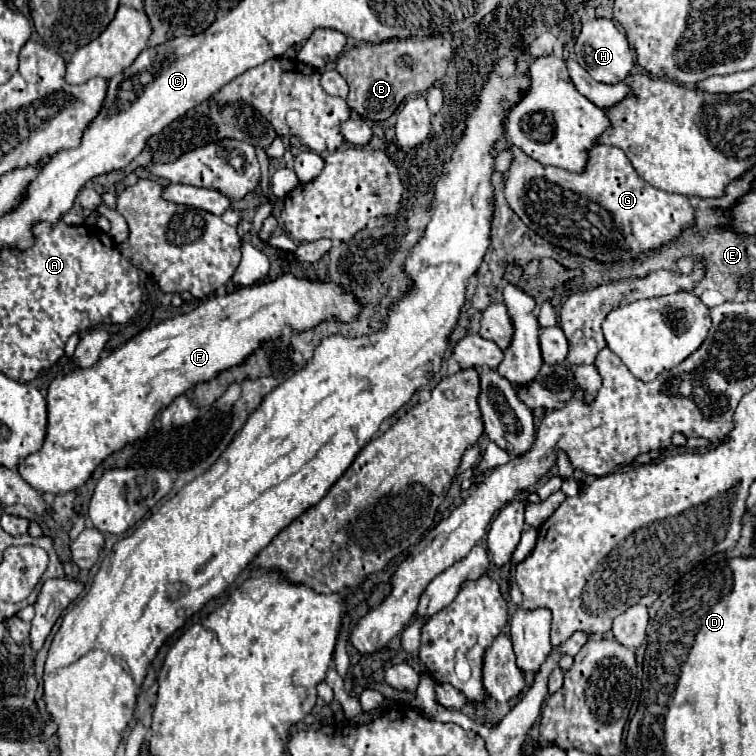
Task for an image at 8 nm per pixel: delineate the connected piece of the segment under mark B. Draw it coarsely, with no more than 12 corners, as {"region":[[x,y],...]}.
{"region":[[444,38],[362,42],[336,70],[350,110],[390,118],[446,72]]}

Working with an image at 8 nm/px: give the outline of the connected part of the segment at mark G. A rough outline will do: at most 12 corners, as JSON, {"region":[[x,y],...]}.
{"region":[[598,144],[586,172],[514,148],[504,194],[534,234],[602,264],[694,228],[694,206]]}

